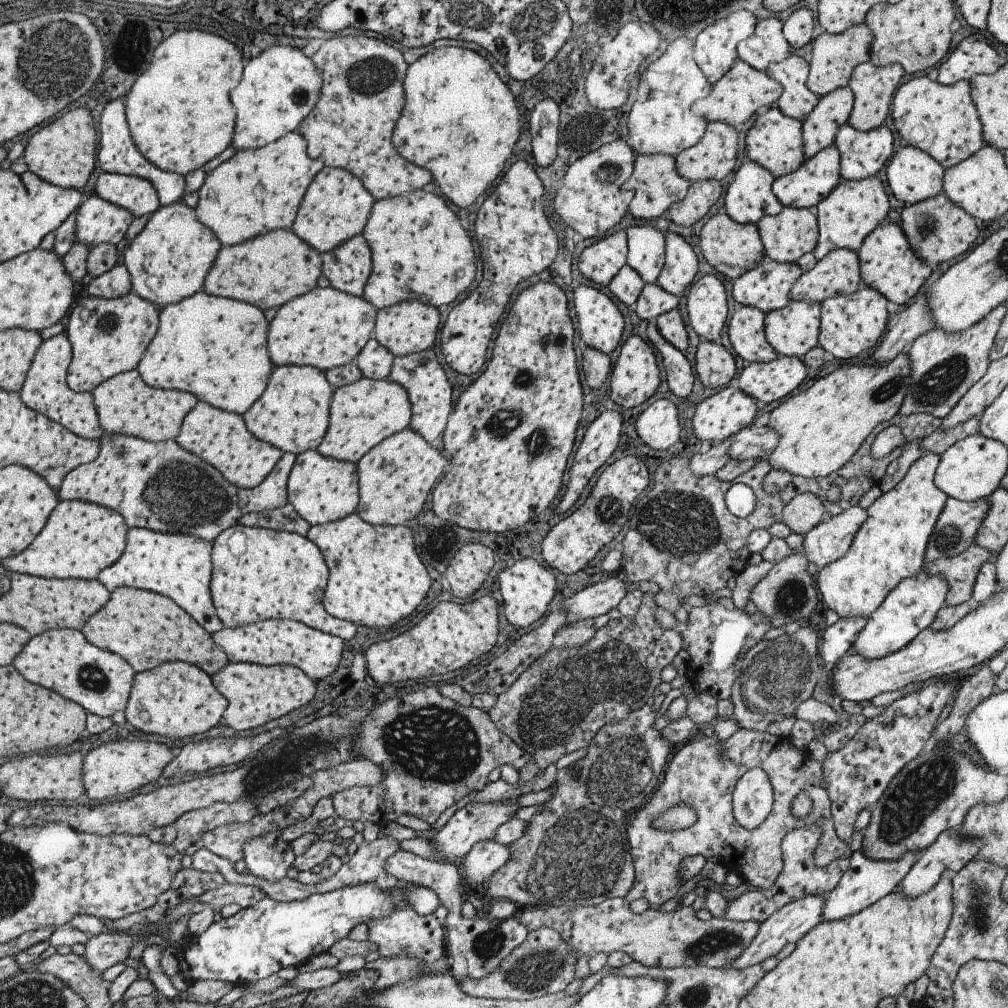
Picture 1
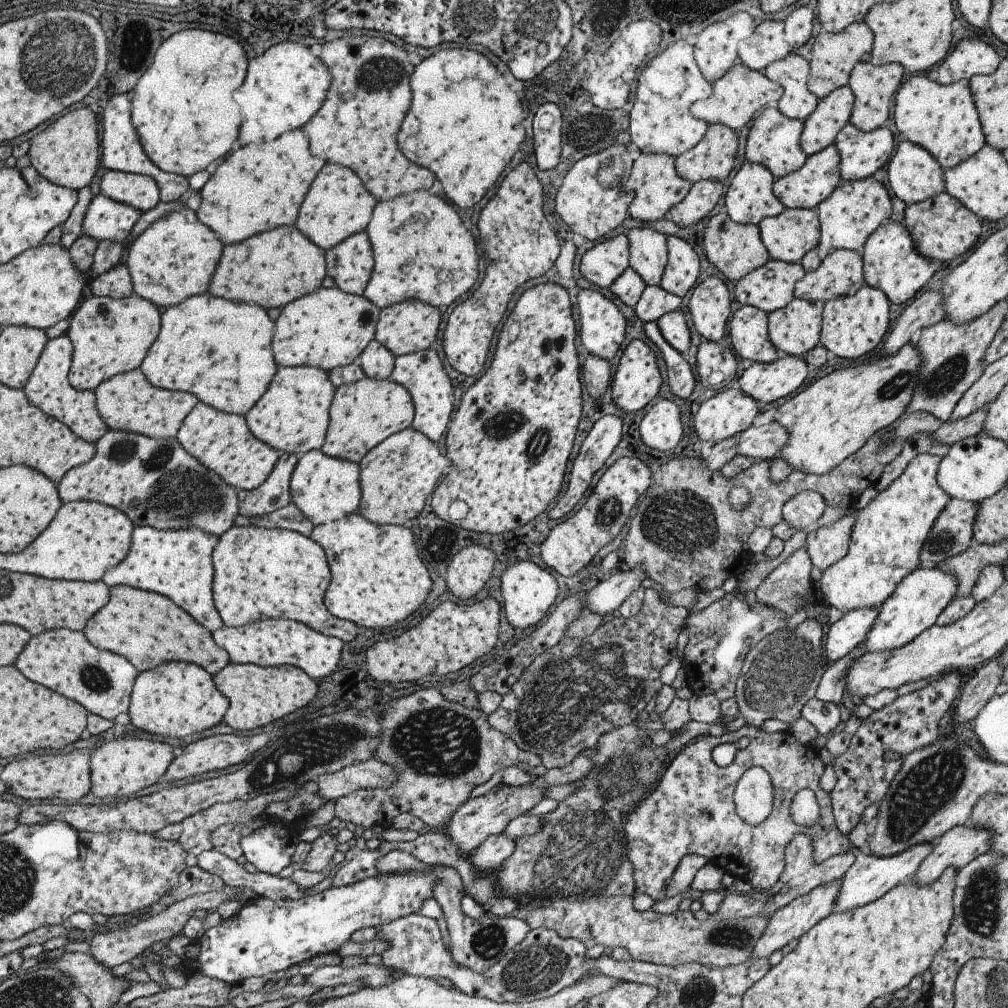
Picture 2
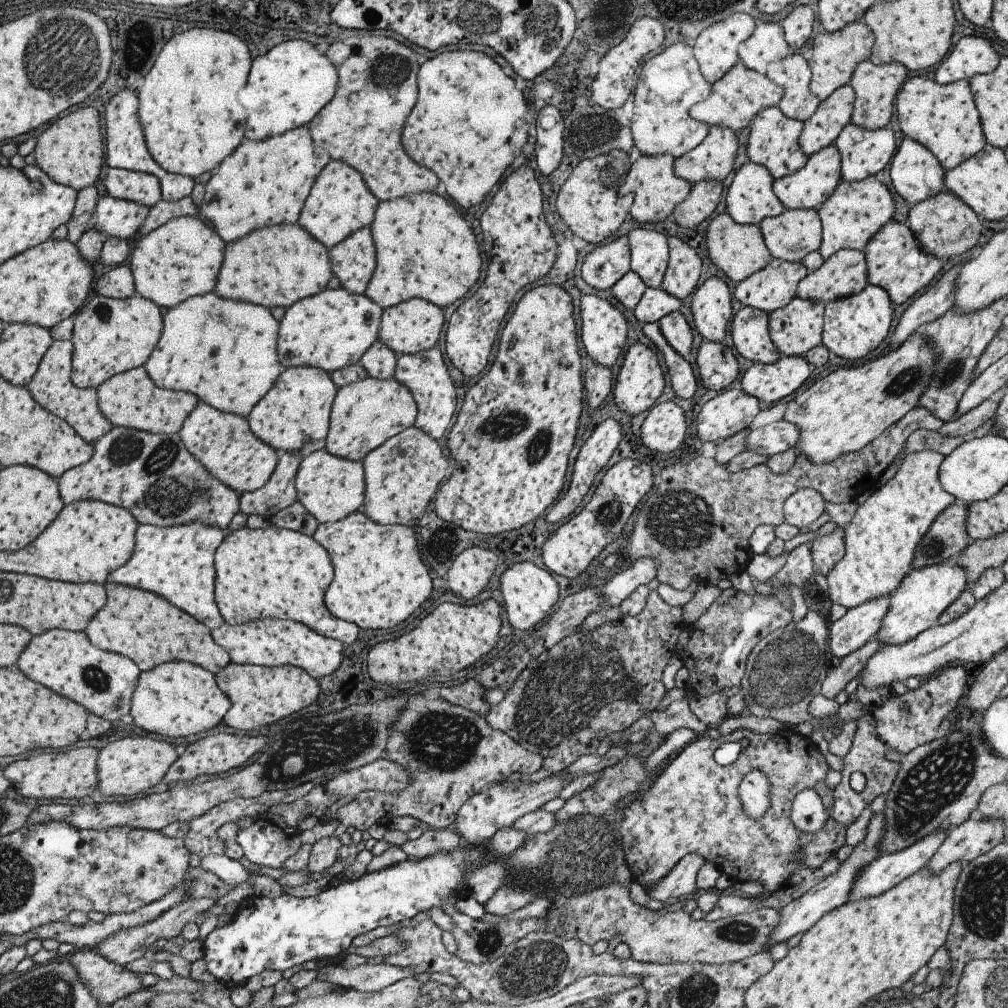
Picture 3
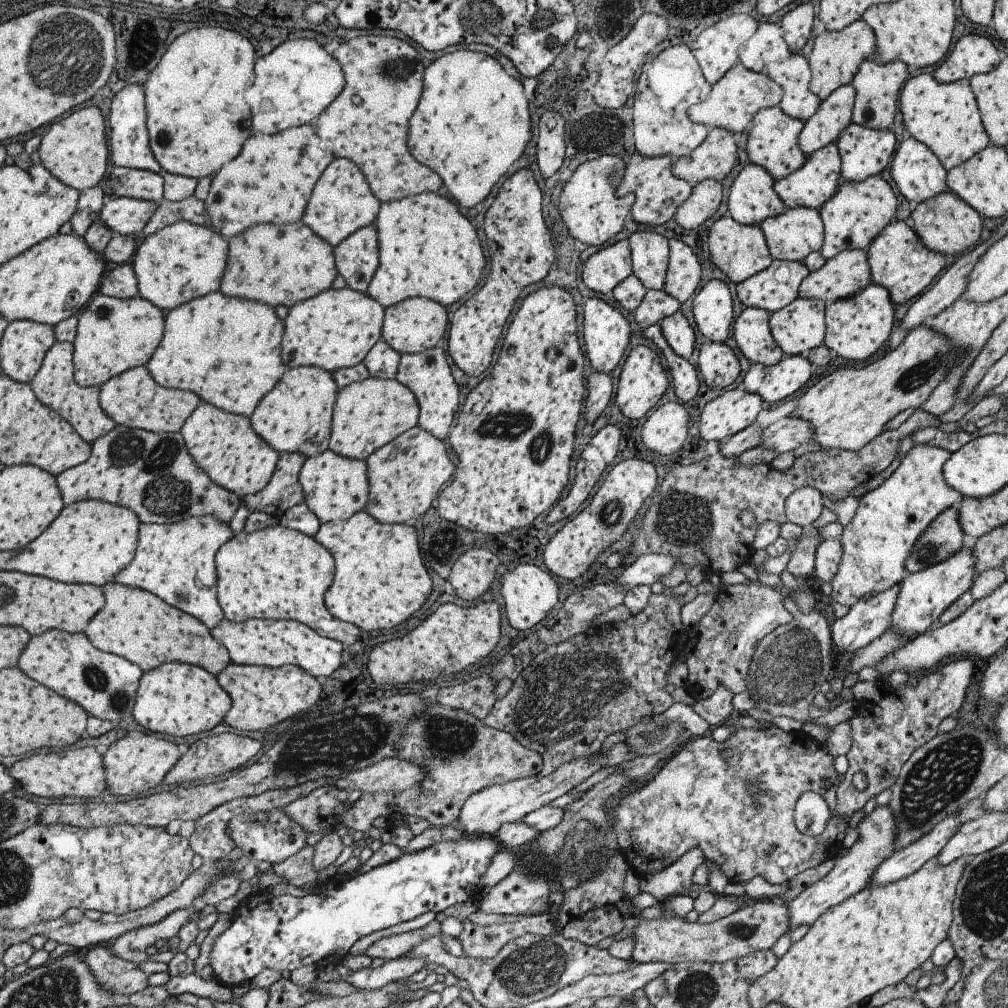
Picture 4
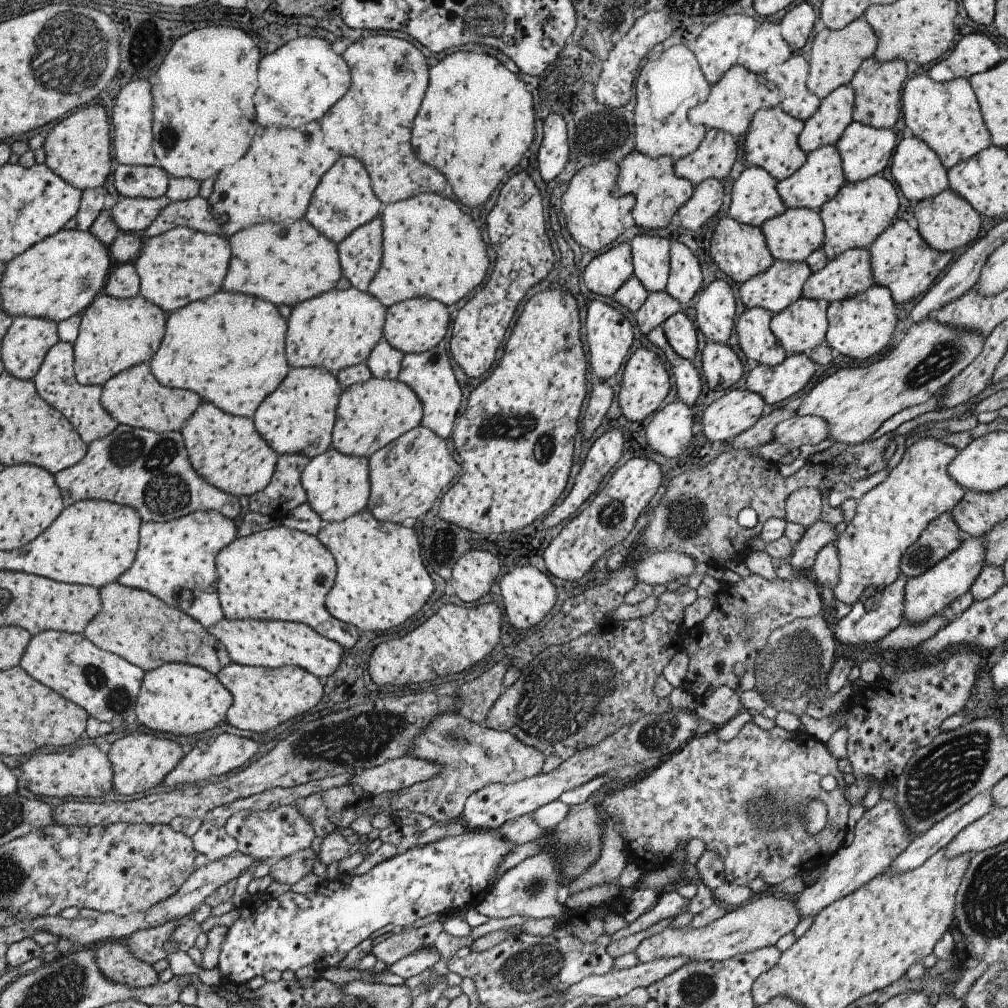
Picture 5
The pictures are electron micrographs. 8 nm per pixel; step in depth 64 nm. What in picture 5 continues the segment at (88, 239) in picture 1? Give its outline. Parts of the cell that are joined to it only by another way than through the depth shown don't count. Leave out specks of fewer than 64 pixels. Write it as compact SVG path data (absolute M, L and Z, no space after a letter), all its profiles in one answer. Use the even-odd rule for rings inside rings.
M165 194L155 199L117 196L111 215L120 231L142 233L171 202Z

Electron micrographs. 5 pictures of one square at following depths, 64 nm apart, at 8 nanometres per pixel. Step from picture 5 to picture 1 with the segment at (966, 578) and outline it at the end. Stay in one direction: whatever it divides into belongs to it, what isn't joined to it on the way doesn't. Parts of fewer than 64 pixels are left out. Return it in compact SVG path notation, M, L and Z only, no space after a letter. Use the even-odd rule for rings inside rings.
M922 570L914 577L905 578L868 617L866 626L857 634L850 654L861 654L870 660L882 658L904 648L911 640L935 621L947 601L949 584L940 575Z

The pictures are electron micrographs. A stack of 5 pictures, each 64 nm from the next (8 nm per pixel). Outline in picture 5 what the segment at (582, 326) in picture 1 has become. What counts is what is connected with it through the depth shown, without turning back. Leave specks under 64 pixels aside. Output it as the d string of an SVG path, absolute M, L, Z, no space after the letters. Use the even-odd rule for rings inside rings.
M589 301L587 306L586 336L588 352L590 352L590 366L596 380L602 383L613 383L616 372L626 362L628 350L634 344L632 324L618 310L601 301Z

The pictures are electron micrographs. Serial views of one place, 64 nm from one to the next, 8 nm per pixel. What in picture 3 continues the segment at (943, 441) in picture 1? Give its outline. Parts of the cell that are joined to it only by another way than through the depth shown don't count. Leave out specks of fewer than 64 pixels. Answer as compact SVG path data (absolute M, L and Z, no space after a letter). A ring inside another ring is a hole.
M986 399L957 420L944 422L940 432L949 437L970 437L975 428L995 416L998 407L999 403L992 399Z

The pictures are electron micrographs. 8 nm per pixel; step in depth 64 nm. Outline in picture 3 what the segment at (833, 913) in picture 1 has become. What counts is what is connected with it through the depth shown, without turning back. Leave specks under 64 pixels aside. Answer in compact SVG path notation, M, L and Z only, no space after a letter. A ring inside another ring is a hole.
M940 827L904 850L888 853L887 855L882 854L882 856L879 856L875 861L872 861L867 868L859 874L859 878L853 886L848 901L882 894L883 892L890 890L893 886L896 886L899 882L902 882L905 878L912 876L926 865L934 854L936 854L937 848L940 848L940 845L944 842L946 837L947 830Z

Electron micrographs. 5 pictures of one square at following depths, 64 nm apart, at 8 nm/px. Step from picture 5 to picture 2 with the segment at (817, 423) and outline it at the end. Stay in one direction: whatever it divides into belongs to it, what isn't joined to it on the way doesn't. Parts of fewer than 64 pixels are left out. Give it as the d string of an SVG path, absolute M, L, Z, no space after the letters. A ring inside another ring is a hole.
M778 421L760 427L750 426L737 435L737 454L766 461L778 455L790 437L789 430Z

